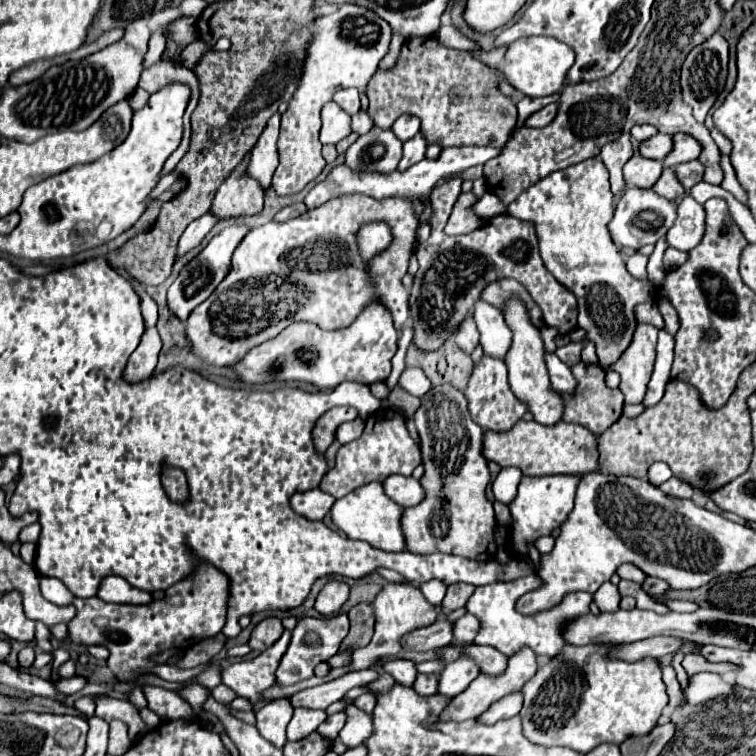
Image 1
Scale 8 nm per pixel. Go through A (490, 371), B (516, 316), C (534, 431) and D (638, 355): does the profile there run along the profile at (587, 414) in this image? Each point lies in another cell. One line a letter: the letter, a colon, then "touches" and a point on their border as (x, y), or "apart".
A: apart
B: touches (563, 409)
C: touches (581, 425)
D: touches (623, 396)

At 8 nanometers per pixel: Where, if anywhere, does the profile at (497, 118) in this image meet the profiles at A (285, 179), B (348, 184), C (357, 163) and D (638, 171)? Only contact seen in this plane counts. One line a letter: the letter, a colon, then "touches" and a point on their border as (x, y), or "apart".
A: touches (370, 78)
B: touches (473, 145)
C: touches (383, 127)
D: apart

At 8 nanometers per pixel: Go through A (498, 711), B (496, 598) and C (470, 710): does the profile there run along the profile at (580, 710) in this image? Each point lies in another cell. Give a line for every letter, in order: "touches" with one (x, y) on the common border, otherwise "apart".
A: touches (523, 702)
B: touches (556, 654)
C: touches (532, 676)

